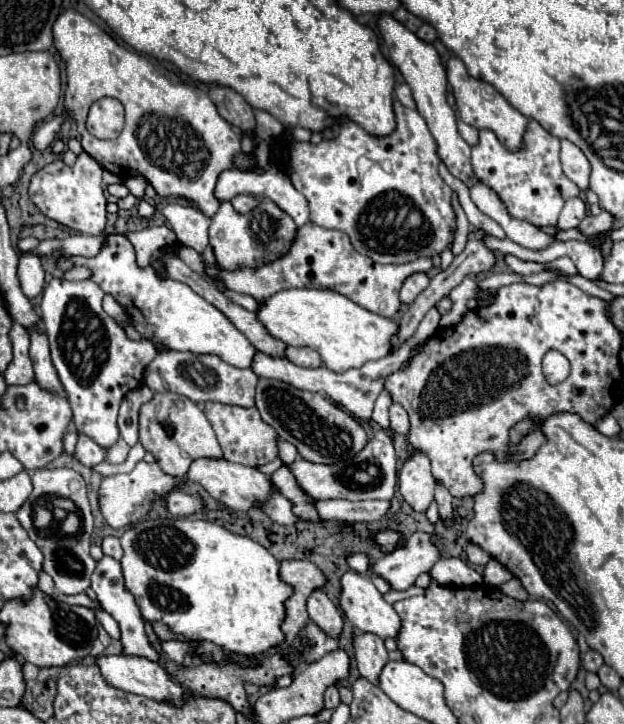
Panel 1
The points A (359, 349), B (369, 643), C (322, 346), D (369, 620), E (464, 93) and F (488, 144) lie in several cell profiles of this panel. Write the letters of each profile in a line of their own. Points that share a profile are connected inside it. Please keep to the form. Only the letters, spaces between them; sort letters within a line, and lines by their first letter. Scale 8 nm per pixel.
A C
B
D
E
F

